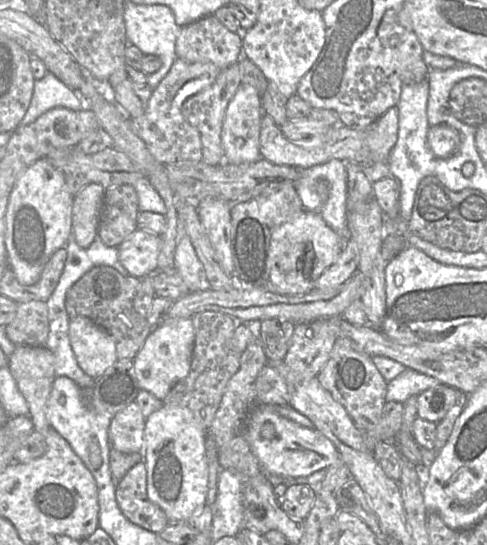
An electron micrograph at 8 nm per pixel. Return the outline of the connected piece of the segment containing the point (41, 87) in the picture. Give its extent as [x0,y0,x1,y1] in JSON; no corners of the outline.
[20,73,89,127]

